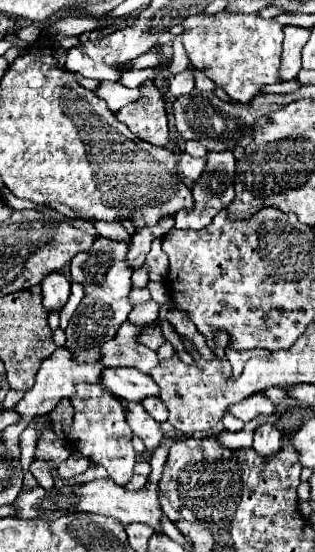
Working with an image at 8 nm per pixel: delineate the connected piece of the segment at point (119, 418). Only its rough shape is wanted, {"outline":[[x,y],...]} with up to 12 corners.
{"outline":[[77,384],[71,446],[115,484],[133,476],[133,432],[101,384]]}

